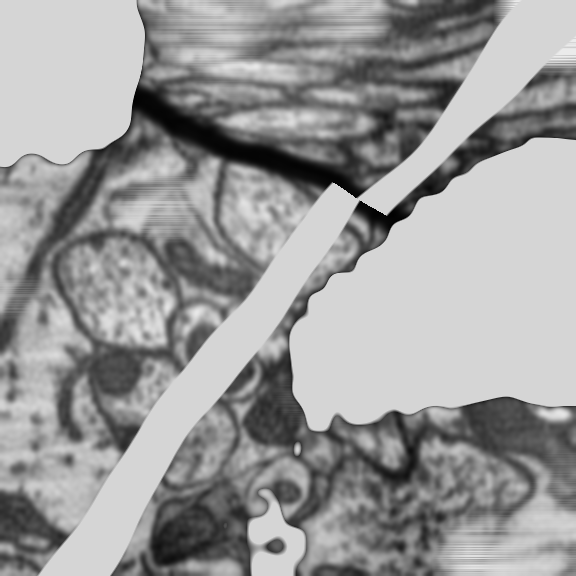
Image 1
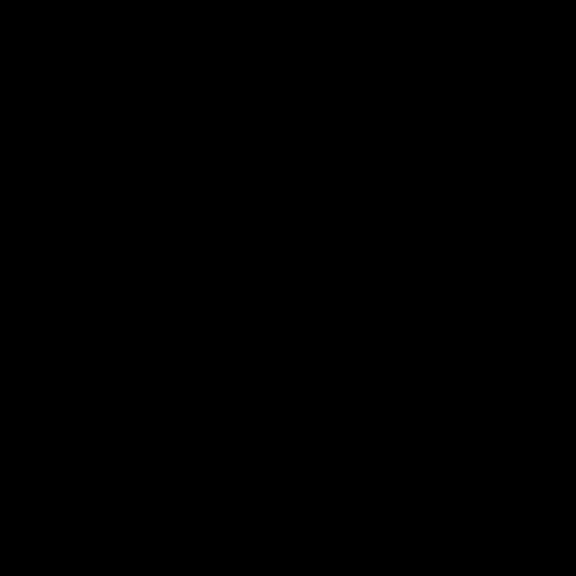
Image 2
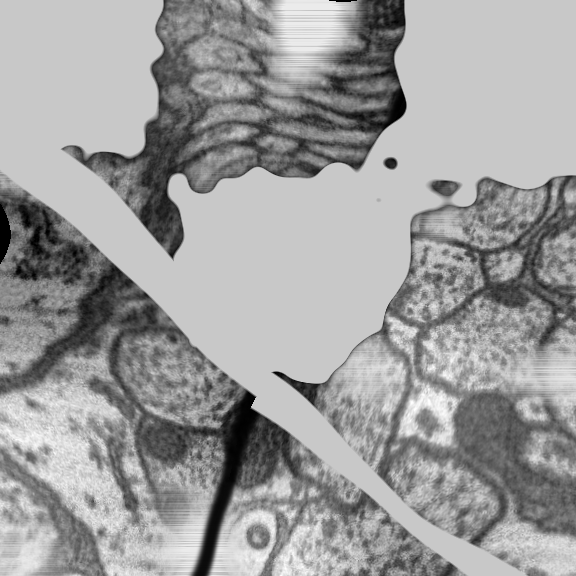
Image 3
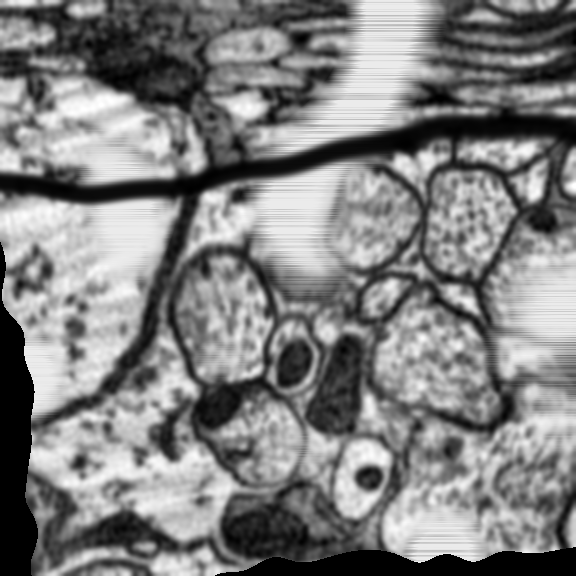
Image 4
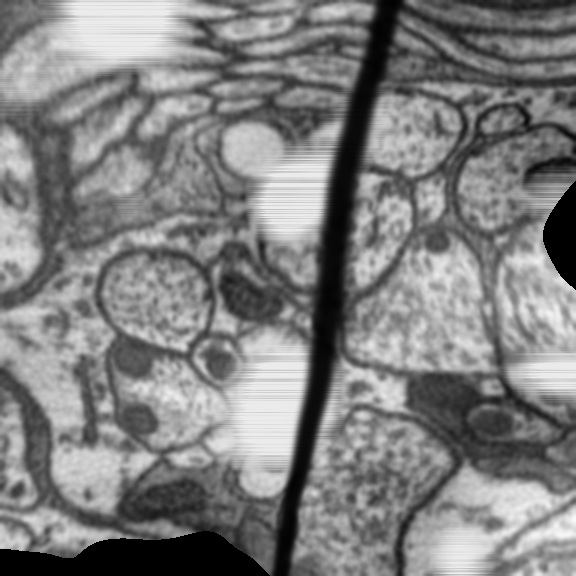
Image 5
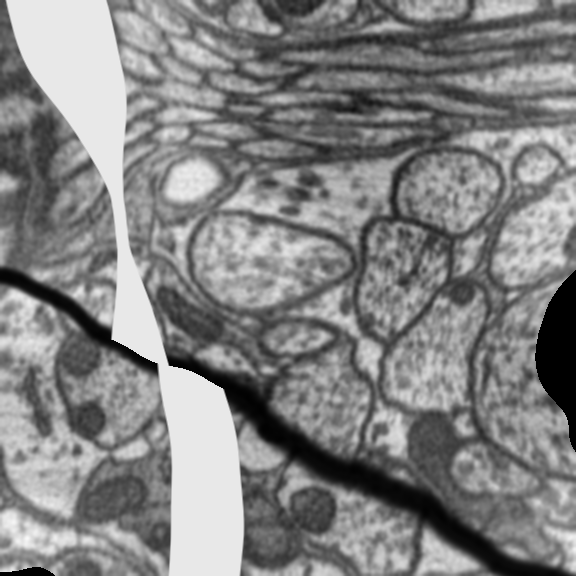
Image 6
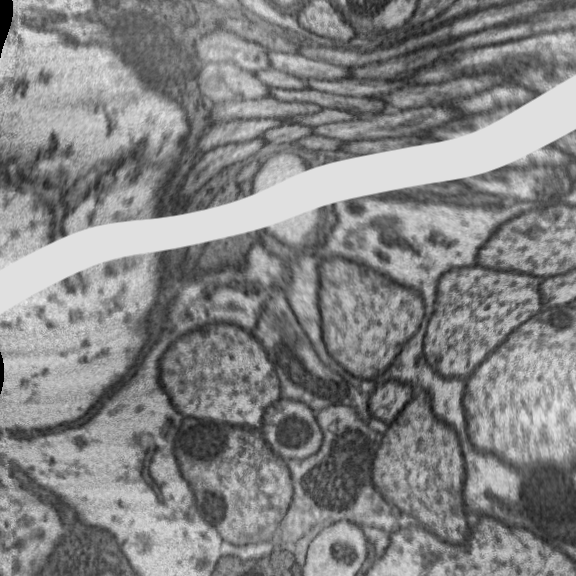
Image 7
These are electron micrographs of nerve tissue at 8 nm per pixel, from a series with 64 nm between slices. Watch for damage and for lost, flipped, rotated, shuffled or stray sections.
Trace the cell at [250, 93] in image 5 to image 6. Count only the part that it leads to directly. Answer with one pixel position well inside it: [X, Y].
[238, 133]

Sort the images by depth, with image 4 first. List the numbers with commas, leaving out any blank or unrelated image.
4, 1, 7, 3, 6, 5

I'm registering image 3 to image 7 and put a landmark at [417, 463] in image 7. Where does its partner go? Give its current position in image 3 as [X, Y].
[362, 387]

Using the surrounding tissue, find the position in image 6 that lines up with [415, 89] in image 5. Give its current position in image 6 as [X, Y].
[444, 146]

